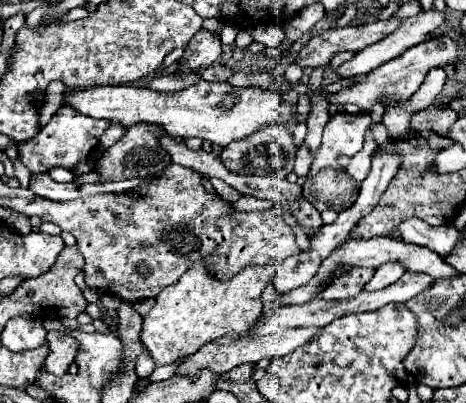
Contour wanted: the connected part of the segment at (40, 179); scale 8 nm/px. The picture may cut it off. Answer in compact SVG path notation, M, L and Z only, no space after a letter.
M34 174L30 178L30 190L34 194L40 194L42 198L48 200L74 200L80 196L80 186L76 186L74 182L66 182L66 184L58 184L54 182L48 174Z

